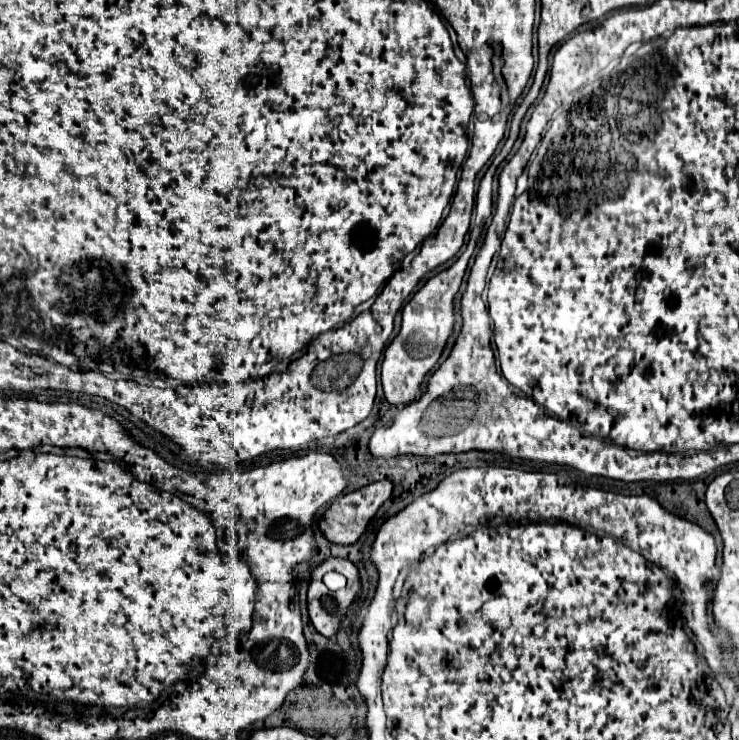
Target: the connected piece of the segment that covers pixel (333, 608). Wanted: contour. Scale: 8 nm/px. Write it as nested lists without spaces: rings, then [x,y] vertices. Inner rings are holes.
[[[326,558],[322,564],[318,564],[318,566],[312,570],[312,578],[310,578],[310,584],[308,584],[306,602],[308,602],[310,622],[314,624],[314,628],[316,628],[322,636],[332,638],[332,636],[338,632],[340,622],[342,622],[342,618],[346,616],[346,612],[348,612],[350,604],[354,602],[352,598],[356,596],[356,592],[358,592],[358,590],[360,590],[360,576],[358,576],[358,570],[356,570],[356,566],[354,566],[350,560],[346,560],[346,558]],[[331,571],[344,574],[344,576],[346,576],[346,580],[348,580],[346,588],[336,590],[336,592],[330,592],[330,590],[324,586],[322,576]]]

